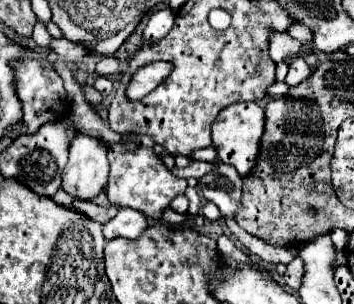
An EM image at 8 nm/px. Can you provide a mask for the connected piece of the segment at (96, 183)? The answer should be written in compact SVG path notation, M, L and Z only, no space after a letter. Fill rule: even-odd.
M77 131L71 141L69 163L61 187L79 199L93 199L107 185L107 147L87 133Z

